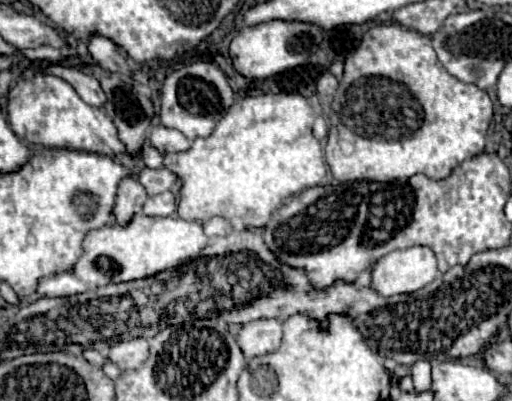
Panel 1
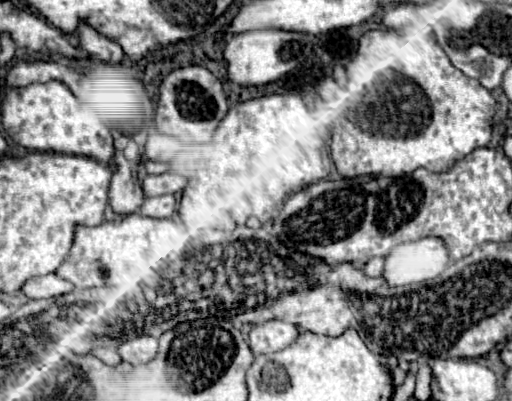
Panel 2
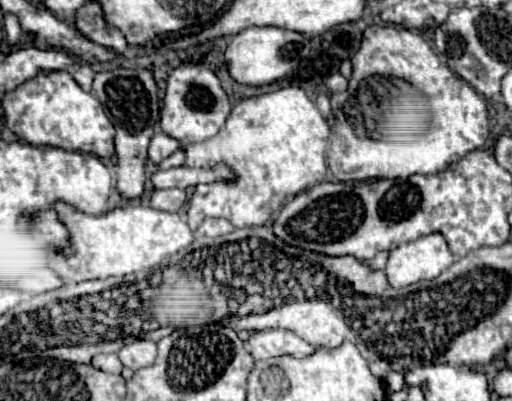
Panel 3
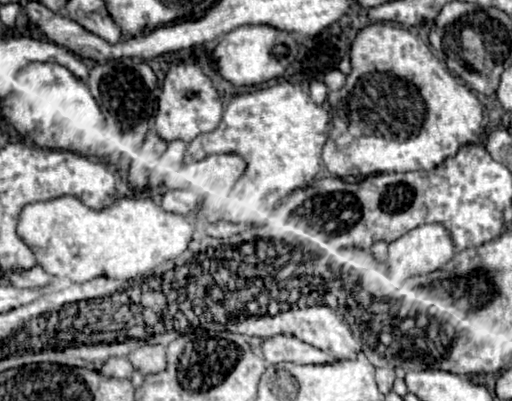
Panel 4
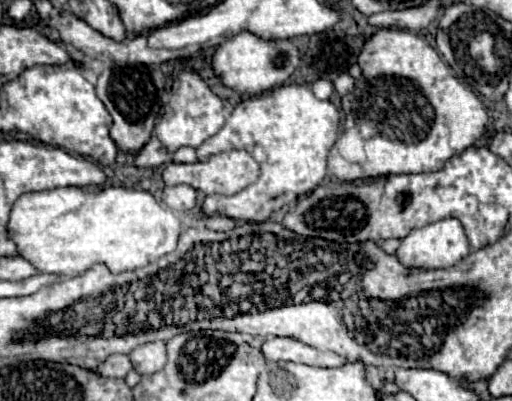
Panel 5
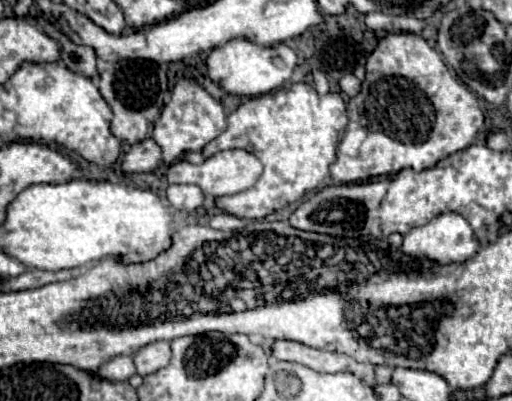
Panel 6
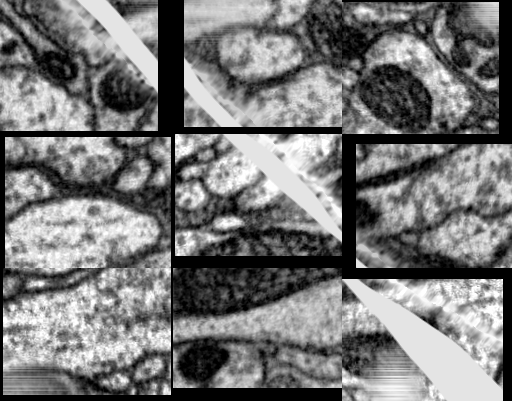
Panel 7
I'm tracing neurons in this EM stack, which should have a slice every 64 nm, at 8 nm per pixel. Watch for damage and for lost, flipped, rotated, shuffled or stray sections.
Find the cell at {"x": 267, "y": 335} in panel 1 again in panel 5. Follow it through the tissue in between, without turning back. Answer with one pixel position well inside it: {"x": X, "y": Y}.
{"x": 285, "y": 348}

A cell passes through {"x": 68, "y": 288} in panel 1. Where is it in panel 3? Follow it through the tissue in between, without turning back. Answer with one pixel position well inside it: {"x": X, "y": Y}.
{"x": 42, "y": 280}

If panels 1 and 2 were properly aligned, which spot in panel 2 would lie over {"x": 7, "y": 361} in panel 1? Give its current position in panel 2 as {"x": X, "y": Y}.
{"x": 3, "y": 366}

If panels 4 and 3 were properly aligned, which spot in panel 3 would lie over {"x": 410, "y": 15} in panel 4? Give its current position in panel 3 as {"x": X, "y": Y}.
{"x": 416, "y": 18}

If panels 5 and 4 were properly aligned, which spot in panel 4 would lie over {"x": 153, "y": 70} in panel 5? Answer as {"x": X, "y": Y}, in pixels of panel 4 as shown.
{"x": 147, "y": 67}

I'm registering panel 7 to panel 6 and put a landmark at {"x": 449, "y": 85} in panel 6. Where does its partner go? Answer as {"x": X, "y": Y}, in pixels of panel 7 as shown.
{"x": 442, "y": 72}

